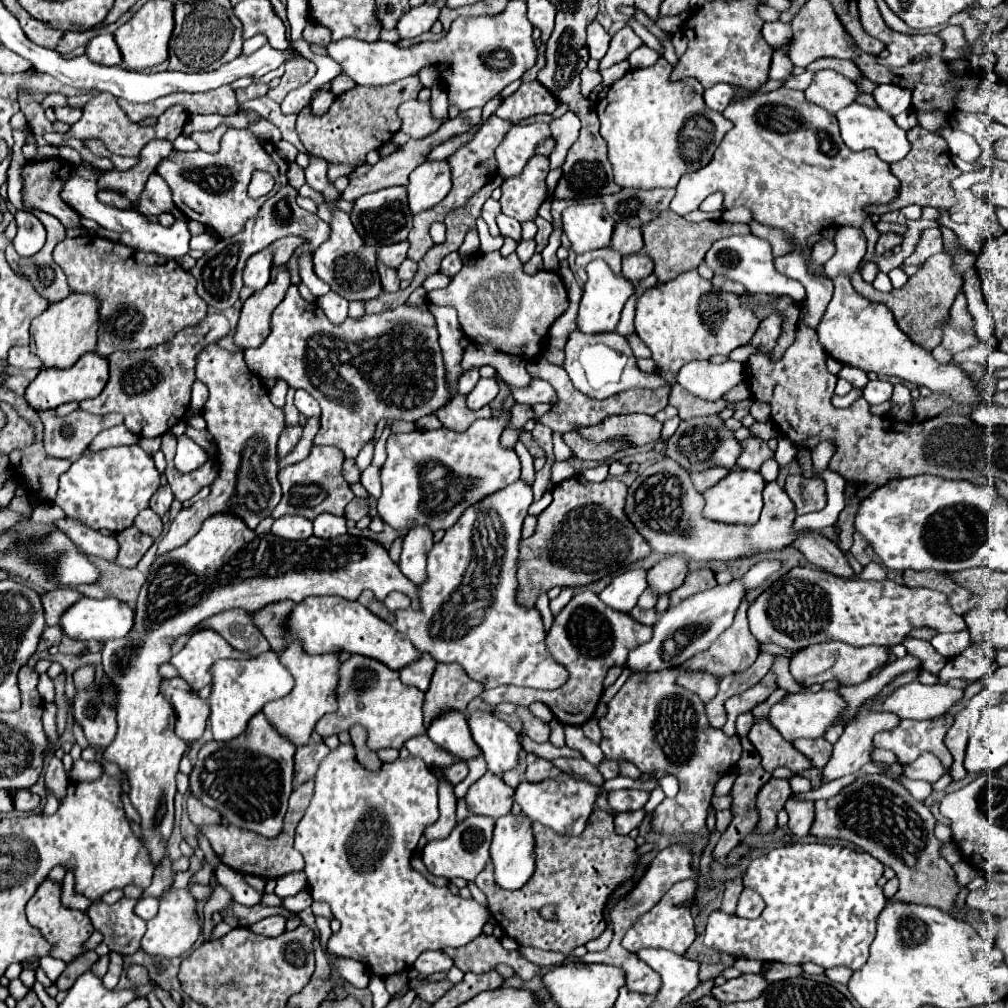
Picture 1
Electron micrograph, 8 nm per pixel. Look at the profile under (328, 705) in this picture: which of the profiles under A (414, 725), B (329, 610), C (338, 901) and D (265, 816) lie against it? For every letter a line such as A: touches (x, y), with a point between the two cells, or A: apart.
A: touches (335, 699)
B: touches (308, 653)
C: apart
D: touches (276, 730)

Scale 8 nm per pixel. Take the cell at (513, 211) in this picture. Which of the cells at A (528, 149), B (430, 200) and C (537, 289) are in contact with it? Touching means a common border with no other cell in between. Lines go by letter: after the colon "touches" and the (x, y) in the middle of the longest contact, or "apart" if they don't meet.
A: touches (522, 169)
B: apart
C: apart

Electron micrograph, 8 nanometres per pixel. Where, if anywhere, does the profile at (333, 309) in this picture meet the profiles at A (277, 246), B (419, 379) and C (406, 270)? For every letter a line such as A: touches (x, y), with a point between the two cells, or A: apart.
A: apart
B: touches (327, 316)
C: apart

